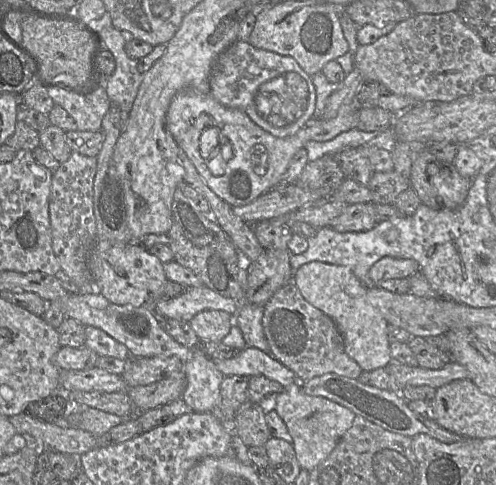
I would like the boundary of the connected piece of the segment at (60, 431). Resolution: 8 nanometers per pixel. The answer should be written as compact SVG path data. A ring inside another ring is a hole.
M24 413L8 418L19 434L40 439L52 450L63 454L80 456L98 447L100 436L79 428L47 423Z

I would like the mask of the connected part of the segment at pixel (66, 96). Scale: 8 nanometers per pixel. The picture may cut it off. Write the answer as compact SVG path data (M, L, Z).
M104 85L89 95L80 95L60 87L51 87L47 90L54 103L64 108L74 119L79 131L100 131L102 129L102 120L111 106Z

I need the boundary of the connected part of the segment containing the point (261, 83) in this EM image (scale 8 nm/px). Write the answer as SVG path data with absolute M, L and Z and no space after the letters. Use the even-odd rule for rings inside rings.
M240 39L217 56L209 86L217 102L243 111L260 128L278 138L296 134L313 118L316 109L312 76L293 57L255 48Z

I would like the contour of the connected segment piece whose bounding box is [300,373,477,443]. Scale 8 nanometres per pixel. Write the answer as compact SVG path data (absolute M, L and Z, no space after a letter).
M327 373L314 377L305 381L304 386L300 387L307 395L325 397L350 409L356 415L362 416L374 424L394 433L409 437L413 437L417 434L427 434L444 443L453 443L462 439L477 439L461 437L441 427L435 420L425 418L412 411L408 406L408 402L396 389L380 389L363 384L357 378L348 378L335 373Z

